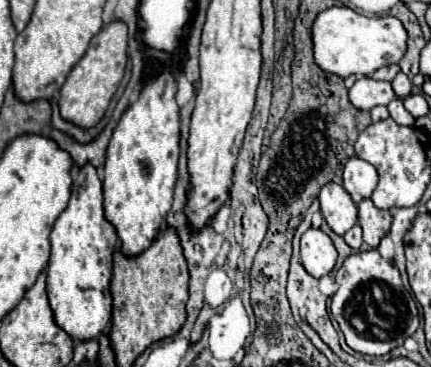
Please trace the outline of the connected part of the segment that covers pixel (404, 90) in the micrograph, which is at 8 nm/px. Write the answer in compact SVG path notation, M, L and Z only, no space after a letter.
M398 73L398 75L394 77L394 81L392 81L392 87L394 87L396 97L404 99L404 97L410 95L410 91L412 91L412 81L410 81L404 73Z

